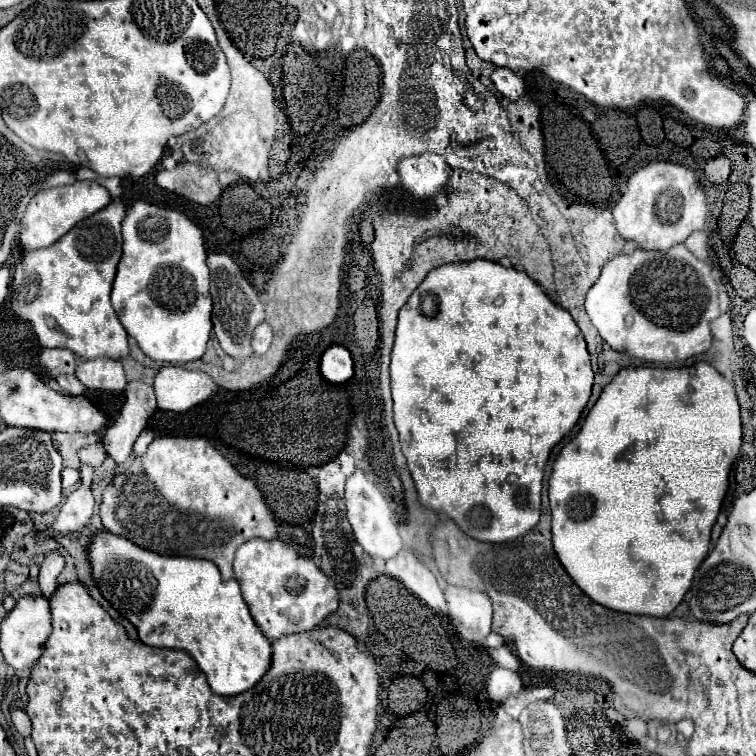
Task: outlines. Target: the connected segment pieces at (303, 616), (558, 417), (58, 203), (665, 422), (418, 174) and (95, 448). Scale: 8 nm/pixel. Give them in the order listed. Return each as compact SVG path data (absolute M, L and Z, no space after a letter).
M248 540L236 550L234 576L254 622L274 642L286 634L308 632L338 608L338 592L330 578L306 556L296 554L280 540Z
M472 260L472 262L456 262L444 264L440 268L430 270L424 282L414 290L410 300L402 306L398 314L398 328L396 340L392 348L392 364L390 364L390 378L392 378L392 398L394 398L394 422L400 434L402 452L408 460L408 470L418 490L418 500L424 508L434 510L452 518L468 536L500 544L510 542L526 532L530 532L540 520L540 496L542 496L542 478L544 468L550 458L550 450L572 430L578 422L594 384L594 372L590 364L590 352L586 346L580 328L574 324L572 316L558 304L554 304L542 288L526 274L514 268L504 268L498 262L490 260Z
M94 180L76 182L70 186L56 186L46 188L38 192L32 202L26 208L22 228L20 228L20 246L24 250L36 250L36 248L48 248L58 238L62 238L76 222L88 218L90 214L102 210L110 202L110 194L104 186L100 186Z
M698 362L694 366L682 368L622 368L612 382L602 390L598 402L588 412L578 436L568 442L560 456L554 462L552 476L548 480L548 496L550 496L550 510L552 510L552 542L554 550L572 576L572 580L584 588L584 592L602 606L612 610L630 612L630 614L646 614L646 616L668 616L684 598L686 590L692 584L696 568L708 556L710 546L710 532L720 512L722 500L728 492L728 476L734 460L738 458L740 444L742 444L742 430L740 430L740 408L734 394L734 386L724 380L724 376L710 364Z
M438 154L402 158L398 164L402 186L414 198L436 198L448 188L448 164Z
M102 443L86 446L79 450L78 456L82 463L88 464L98 469L107 457L107 453Z

